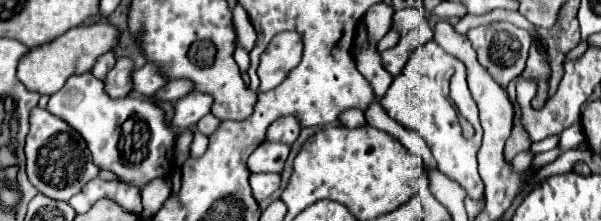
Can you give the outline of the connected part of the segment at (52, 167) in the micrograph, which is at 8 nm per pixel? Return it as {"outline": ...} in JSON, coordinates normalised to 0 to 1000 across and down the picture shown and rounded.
{"outline":[[[57,484],[50,511],[50,602],[43,629],[43,765],[47,810],[60,855],[87,900],[113,910],[126,882],[150,810],[166,792],[166,756],[153,729],[153,692],[146,692],[143,638],[126,602],[110,548],[97,538],[77,493]]]}

